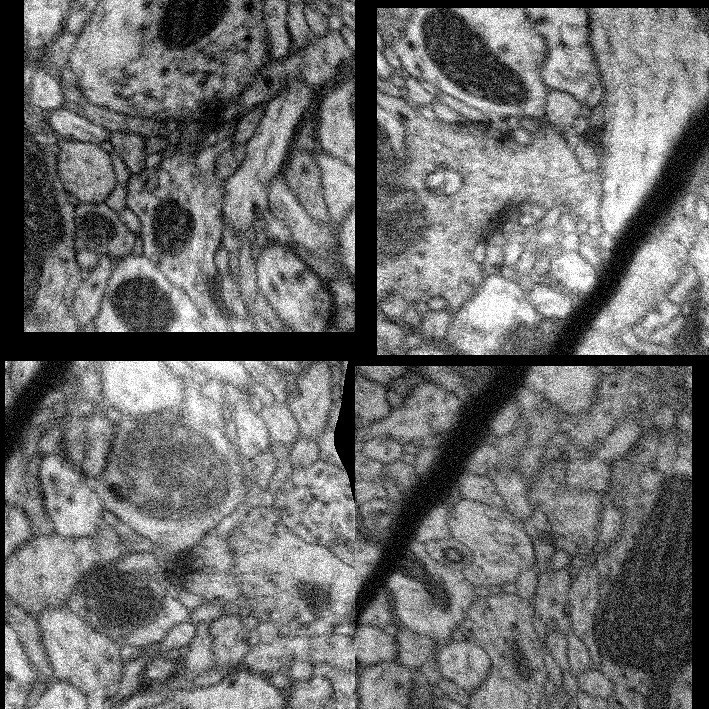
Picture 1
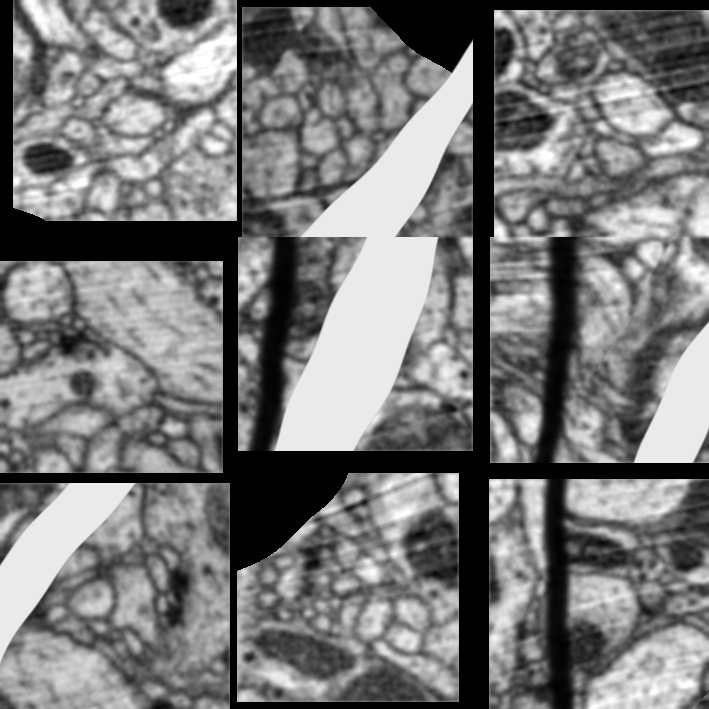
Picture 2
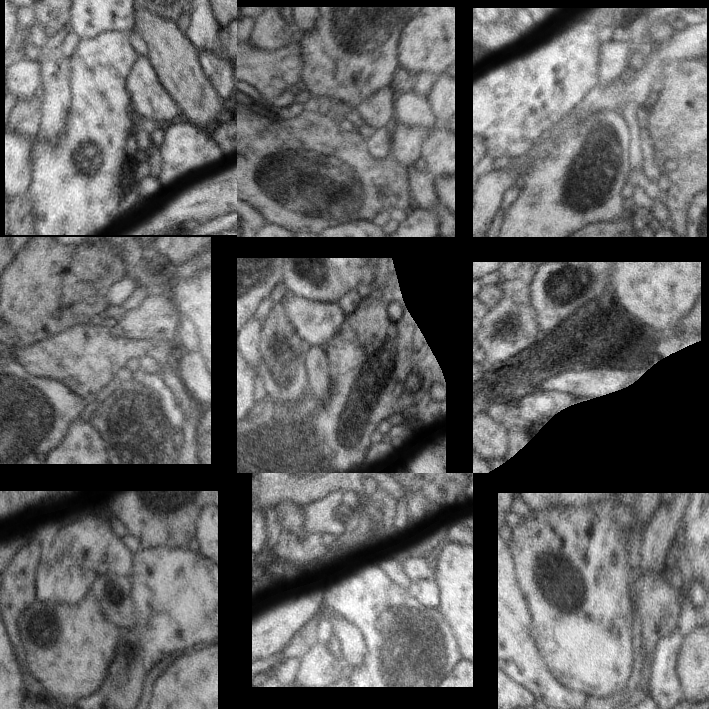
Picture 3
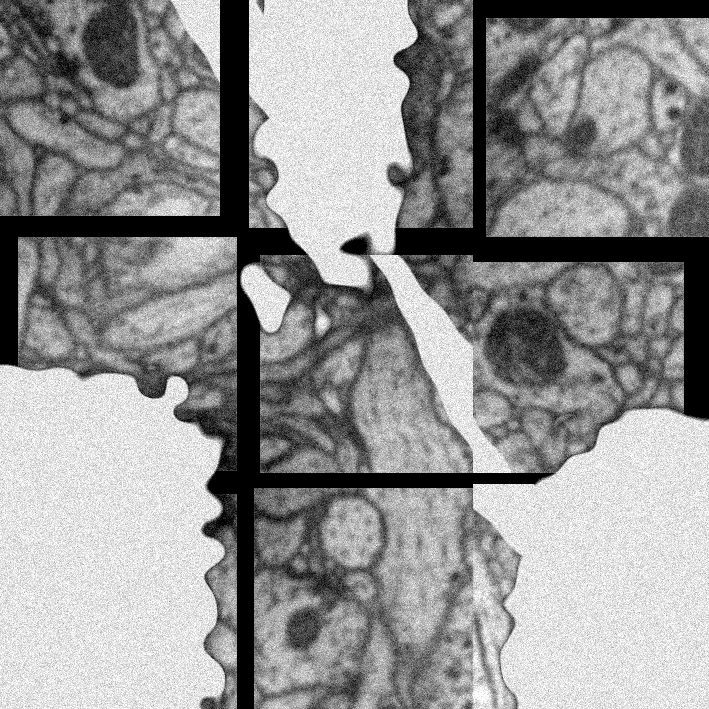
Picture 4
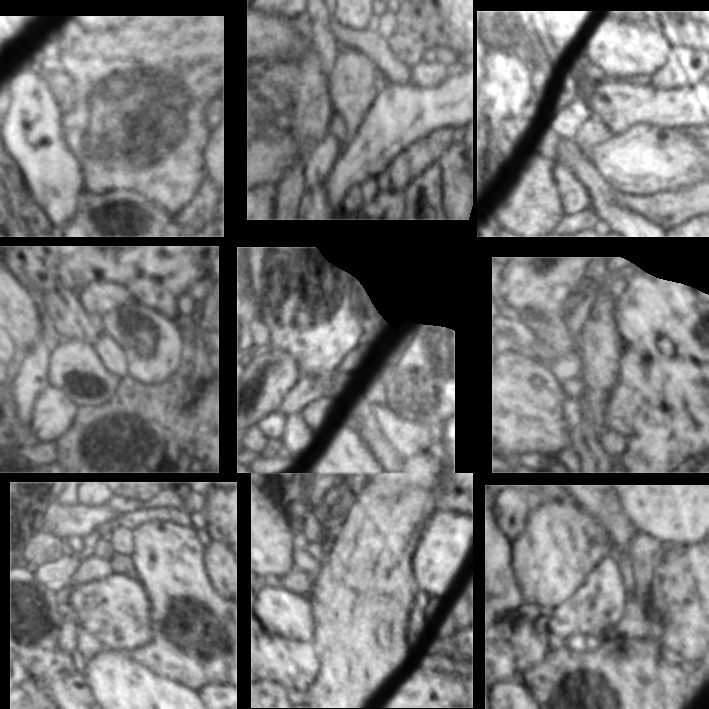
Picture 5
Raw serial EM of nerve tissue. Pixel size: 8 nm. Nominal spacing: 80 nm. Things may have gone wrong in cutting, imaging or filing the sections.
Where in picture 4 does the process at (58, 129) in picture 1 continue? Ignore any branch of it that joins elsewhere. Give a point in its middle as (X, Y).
(179, 149)

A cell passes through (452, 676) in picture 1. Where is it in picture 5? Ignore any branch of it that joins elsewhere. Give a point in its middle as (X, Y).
(511, 704)

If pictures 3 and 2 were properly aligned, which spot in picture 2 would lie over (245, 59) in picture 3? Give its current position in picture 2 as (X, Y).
(137, 616)

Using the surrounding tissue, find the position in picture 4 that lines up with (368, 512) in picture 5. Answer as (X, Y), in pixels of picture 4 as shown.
(443, 544)

